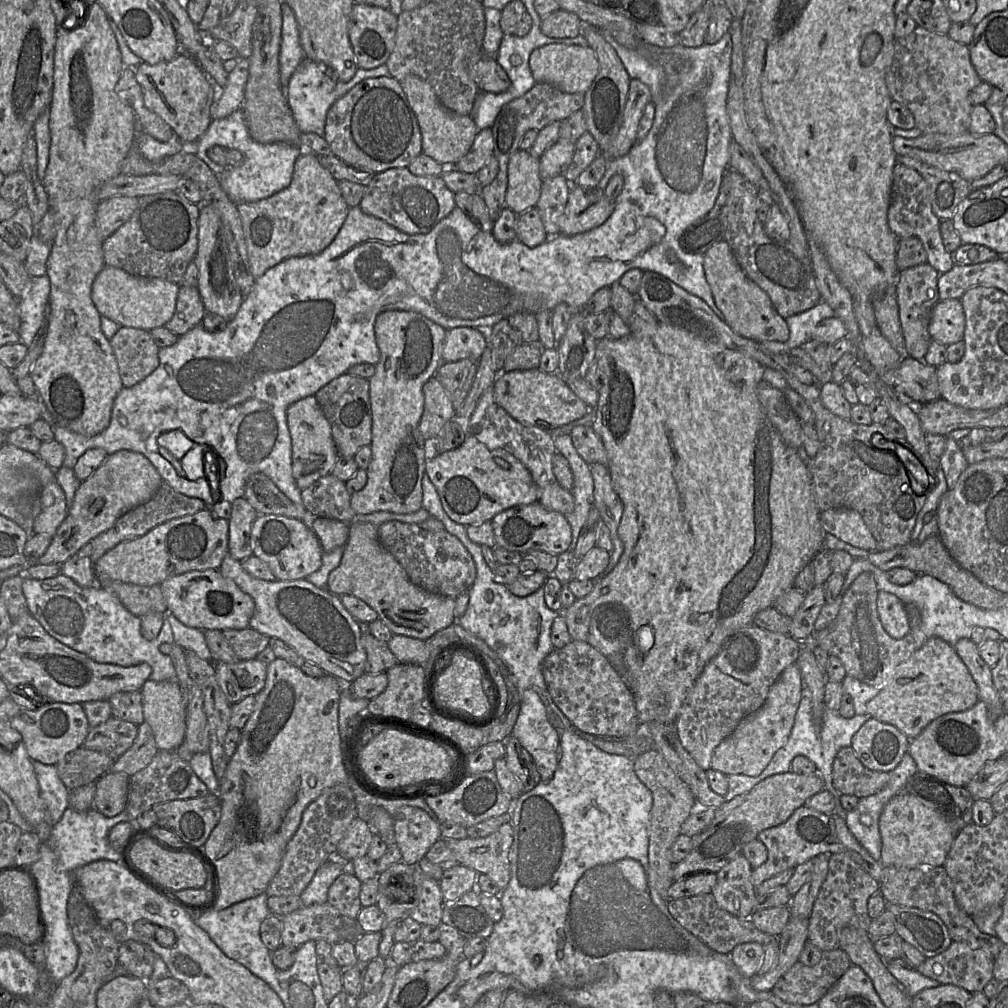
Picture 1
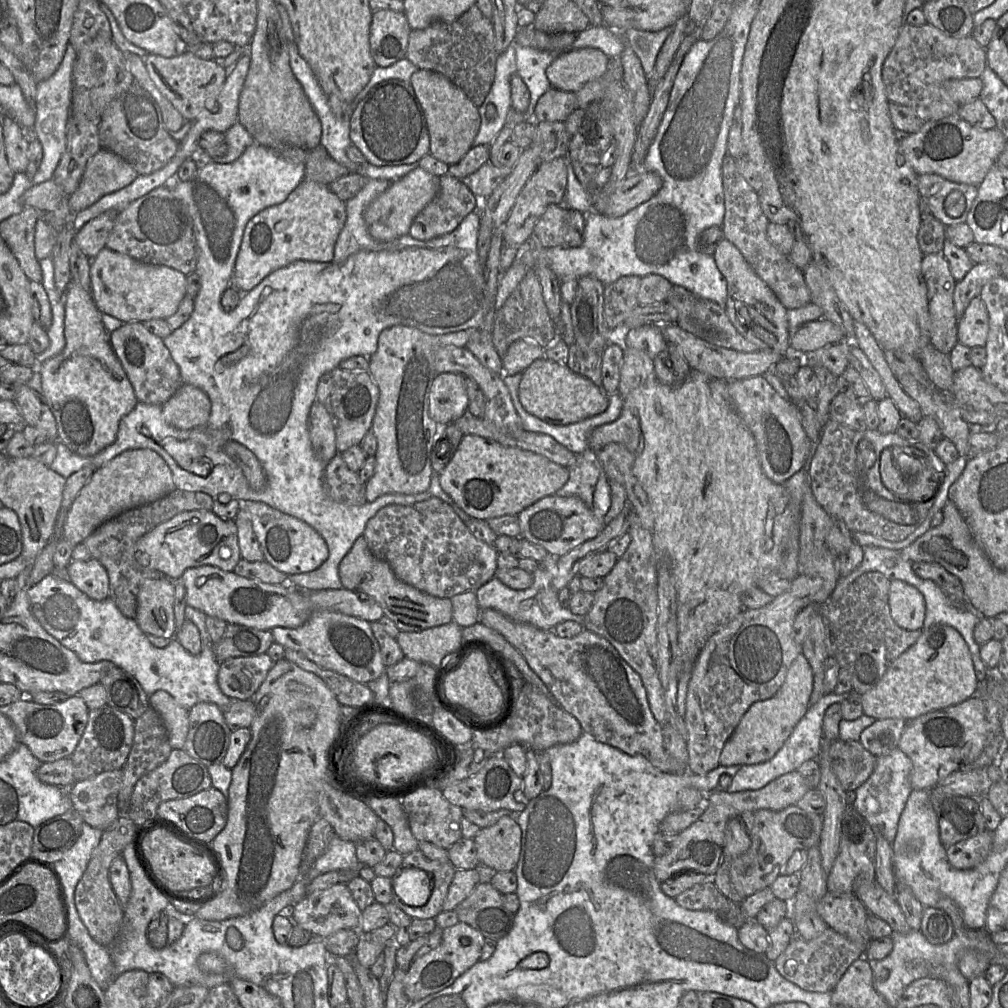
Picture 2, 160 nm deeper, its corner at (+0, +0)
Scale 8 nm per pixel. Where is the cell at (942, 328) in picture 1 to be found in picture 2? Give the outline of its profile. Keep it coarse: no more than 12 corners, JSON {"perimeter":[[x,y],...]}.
{"perimeter":[[971,300],[957,322],[958,342],[985,346],[989,314],[983,300]]}

